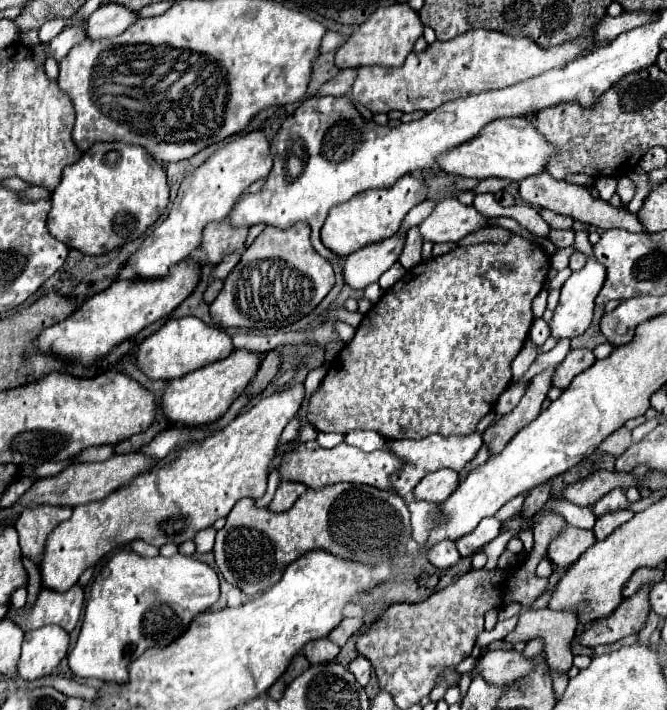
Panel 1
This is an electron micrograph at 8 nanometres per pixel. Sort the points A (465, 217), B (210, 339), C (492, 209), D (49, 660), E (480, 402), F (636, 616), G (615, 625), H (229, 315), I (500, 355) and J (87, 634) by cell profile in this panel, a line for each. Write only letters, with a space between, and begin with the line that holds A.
A
B
C
D
E I
F G
H
J

